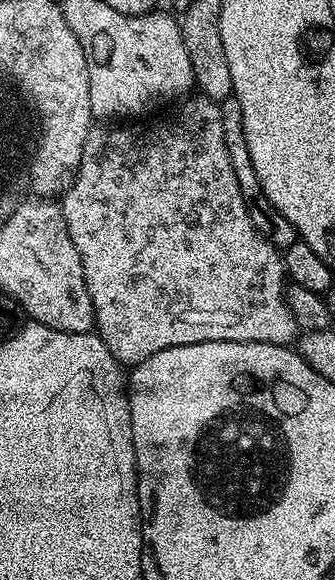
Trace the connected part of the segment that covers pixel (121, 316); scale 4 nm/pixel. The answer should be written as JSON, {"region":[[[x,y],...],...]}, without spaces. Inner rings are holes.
{"region":[[[202,95],[194,96],[195,97],[188,96],[186,99],[180,100],[178,104],[174,106],[176,109],[168,115],[167,121],[161,122],[160,125],[139,125],[143,123],[96,124],[87,132],[85,147],[81,151],[79,165],[76,167],[73,176],[70,178],[69,184],[66,186],[66,189],[68,188],[67,194],[64,195],[63,201],[61,200],[63,218],[67,224],[69,239],[73,239],[73,247],[77,247],[77,255],[81,255],[81,263],[83,264],[83,270],[85,271],[85,283],[89,287],[89,293],[93,299],[95,329],[101,340],[107,344],[107,350],[115,356],[115,360],[127,367],[140,365],[145,359],[149,359],[149,355],[157,355],[157,351],[165,351],[169,347],[192,345],[193,343],[205,343],[206,341],[260,341],[261,343],[269,343],[270,345],[290,346],[292,342],[296,340],[297,334],[300,332],[299,324],[295,321],[293,311],[287,305],[287,289],[285,286],[288,284],[289,278],[283,267],[283,254],[280,250],[276,249],[274,245],[270,245],[270,243],[267,242],[267,238],[259,234],[257,227],[253,227],[253,219],[249,219],[249,211],[245,207],[243,192],[237,183],[237,175],[233,175],[233,163],[229,163],[229,151],[225,147],[225,131],[221,131],[221,111],[219,110],[219,105],[212,101],[210,97]]]}

